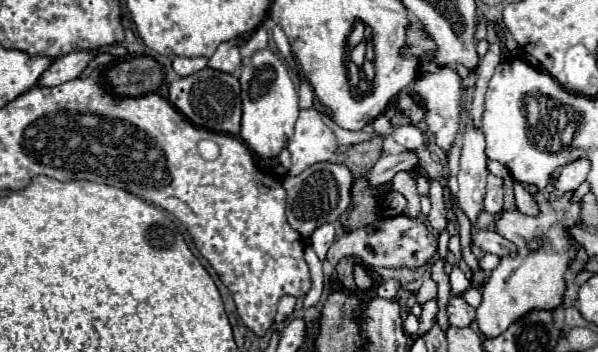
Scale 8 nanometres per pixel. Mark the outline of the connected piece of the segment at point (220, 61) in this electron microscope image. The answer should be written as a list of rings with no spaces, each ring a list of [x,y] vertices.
[[[233,41],[221,43],[217,47],[217,51],[209,57],[209,67],[225,71],[225,73],[235,73],[241,65],[243,65],[243,61],[239,55],[239,47]]]

